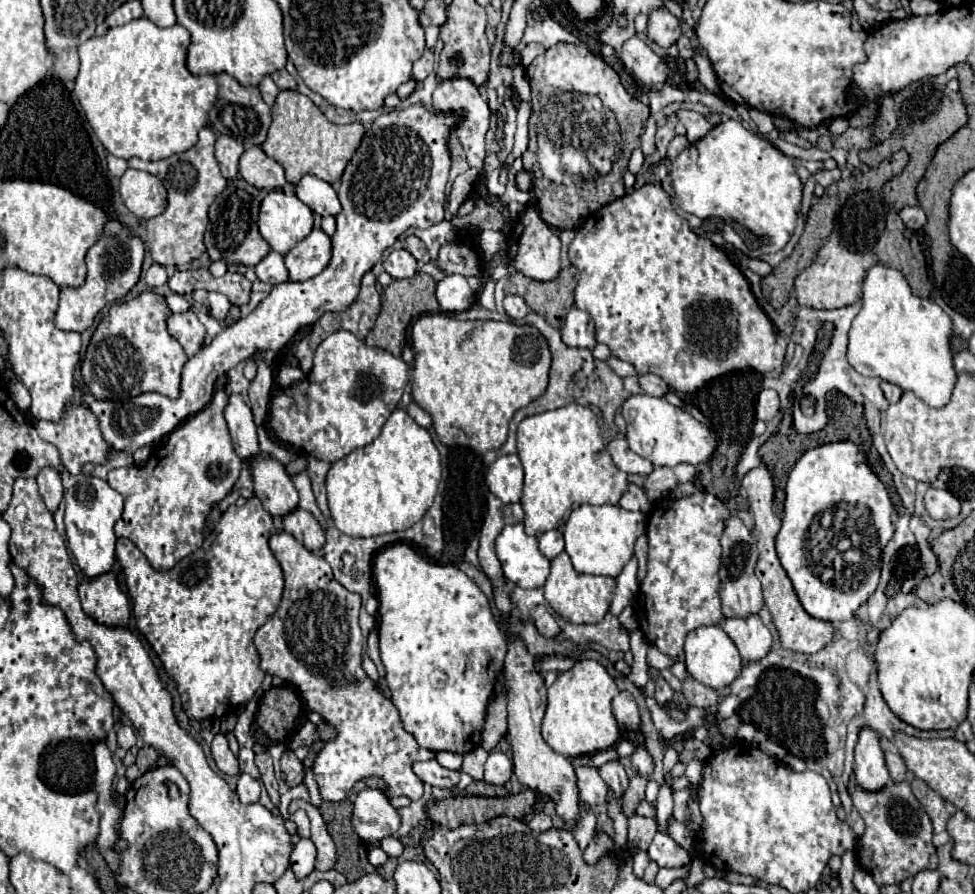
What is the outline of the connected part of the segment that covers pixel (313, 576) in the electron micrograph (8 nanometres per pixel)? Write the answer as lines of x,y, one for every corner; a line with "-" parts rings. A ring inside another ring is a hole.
271,534
269,546
285,574
285,590
279,608
255,632
253,642
261,670
293,684
307,708
321,714
337,732
321,748
313,766
321,798
341,802
355,782
379,776
387,786
387,798
409,796
411,800
419,800
423,796
423,782
411,766
413,762
435,758
435,752
415,742
403,728
399,710
387,700
383,688
361,668
363,636
357,622
361,596
343,588
333,578
331,566
291,534

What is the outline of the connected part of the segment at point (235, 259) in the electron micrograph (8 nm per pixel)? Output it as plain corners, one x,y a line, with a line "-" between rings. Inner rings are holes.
239,176
227,184
227,188
217,196
217,200
209,208
209,226
205,232
205,246
211,260
255,266
269,254
269,244
263,240
257,228
259,206
261,206
261,198
255,186
247,184

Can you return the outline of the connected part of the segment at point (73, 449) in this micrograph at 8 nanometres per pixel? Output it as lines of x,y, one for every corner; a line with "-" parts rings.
67,402
63,408
63,414
57,422
49,422
49,420
39,420
37,422
37,434
45,440
51,442
59,448
61,452
61,460
63,466
67,468
69,474
79,474
81,466
85,462
91,462
93,466
99,464
107,464
107,454
111,452
111,446
103,440
101,436
101,428
99,428
99,420
97,416
89,410
89,406
81,406
77,402

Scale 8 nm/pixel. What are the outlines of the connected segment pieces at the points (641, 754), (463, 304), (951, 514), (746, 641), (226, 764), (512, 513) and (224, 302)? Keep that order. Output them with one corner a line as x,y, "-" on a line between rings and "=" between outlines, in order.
635,748
635,752
631,754
631,764
641,776
649,776
653,772
653,758
645,748
=
449,274
437,282
437,300
443,312
463,312
475,304
477,296
465,276
=
929,488
925,494
925,510
933,520
949,520
959,516
959,500
949,490
=
751,614
747,618
725,618
721,628
735,642
743,664
761,660
767,654
767,648
771,648
771,634
757,614
=
215,734
211,742
211,756
217,764
217,768
229,776
239,776
239,762
237,756
229,750
227,738
223,734
=
507,504
505,506
505,524
517,524
523,520
521,504
=
209,292
207,302
209,302
209,314
217,320
225,320
225,316
231,308
231,302
227,300
227,296
223,296
219,292

